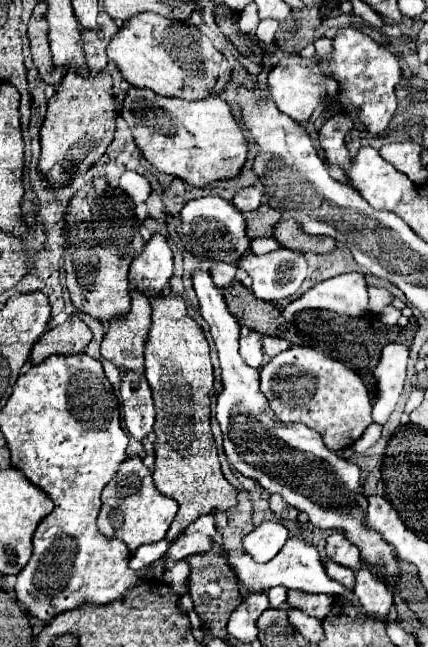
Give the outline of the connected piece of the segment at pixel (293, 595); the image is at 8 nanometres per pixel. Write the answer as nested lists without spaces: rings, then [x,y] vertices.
[[[289,590],[289,596],[287,596],[287,604],[291,608],[297,608],[297,610],[303,610],[305,614],[317,618],[317,620],[323,620],[333,604],[335,604],[335,598],[329,596],[329,594],[309,594],[309,592],[293,592]]]

